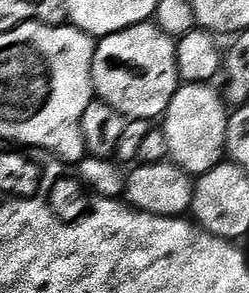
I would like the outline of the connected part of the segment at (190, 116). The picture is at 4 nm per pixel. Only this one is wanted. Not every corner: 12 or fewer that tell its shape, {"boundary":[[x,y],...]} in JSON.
{"boundary":[[182,84],[163,115],[168,161],[191,176],[226,157],[230,111],[213,84]]}

